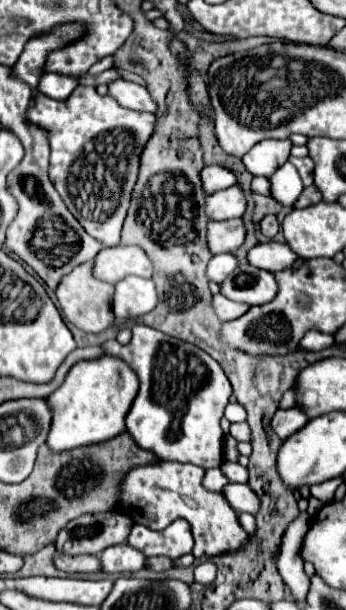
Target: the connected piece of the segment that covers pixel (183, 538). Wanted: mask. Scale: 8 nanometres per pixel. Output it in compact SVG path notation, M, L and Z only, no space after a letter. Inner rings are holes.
M185 519L173 521L169 527L165 527L165 531L153 531L145 525L133 525L127 543L137 547L147 557L165 555L171 559L179 559L181 555L191 553L193 533L189 531Z

